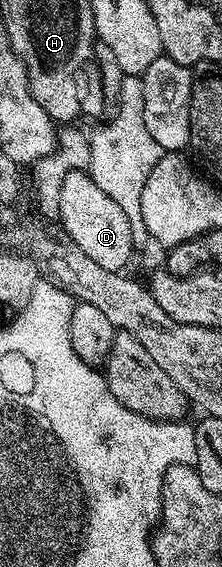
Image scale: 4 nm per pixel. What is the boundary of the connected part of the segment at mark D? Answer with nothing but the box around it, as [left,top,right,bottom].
[57,170,135,272]

